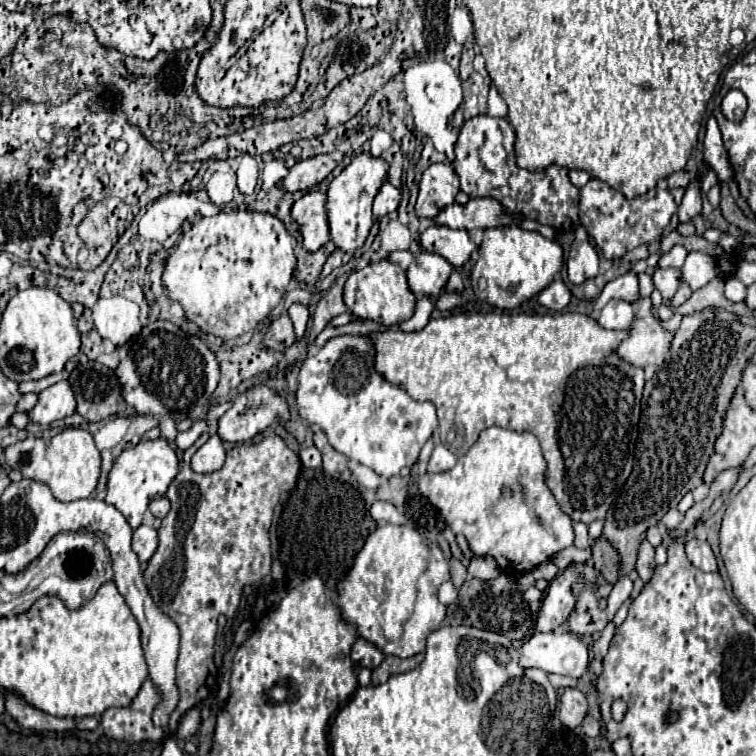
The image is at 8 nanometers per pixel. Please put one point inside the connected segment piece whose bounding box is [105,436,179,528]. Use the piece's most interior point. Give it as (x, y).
(142, 473)

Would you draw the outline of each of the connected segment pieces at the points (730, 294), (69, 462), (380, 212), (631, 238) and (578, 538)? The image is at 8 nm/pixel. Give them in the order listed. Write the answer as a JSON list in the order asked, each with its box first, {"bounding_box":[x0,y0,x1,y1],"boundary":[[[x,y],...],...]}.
[{"bounding_box":[725,278,747,302],"boundary":[[[729,278],[729,280],[725,282],[725,296],[727,296],[729,300],[733,300],[733,302],[743,302],[743,300],[745,300],[745,292],[747,292],[745,284],[739,282],[737,278]]]},{"bounding_box":[5,428,101,502],"boundary":[[[65,428],[49,442],[43,438],[27,438],[13,446],[5,448],[5,458],[11,468],[21,470],[25,478],[35,478],[39,482],[47,482],[51,492],[61,502],[71,502],[79,498],[89,498],[99,482],[101,472],[101,454],[93,442],[89,430],[81,428]]]},{"bounding_box":[373,182,401,218],"boundary":[[[385,182],[385,184],[379,188],[377,196],[375,196],[375,202],[373,202],[373,216],[375,216],[375,218],[381,218],[381,216],[385,216],[385,214],[397,210],[399,200],[401,200],[399,190],[397,190],[391,182]]]},{"bounding_box":[579,178,677,260],"boundary":[[[591,178],[579,190],[579,218],[585,226],[587,234],[593,238],[595,246],[603,252],[607,260],[621,258],[627,250],[633,250],[641,244],[651,244],[659,240],[665,228],[671,222],[671,216],[677,212],[677,204],[669,190],[651,189],[645,196],[627,200],[619,190],[611,188],[609,184]]]},{"bounding_box":[575,522,591,548],"boundary":[[[583,522],[575,524],[575,546],[577,548],[589,548],[591,546],[591,538],[587,534],[587,524],[583,524]]]}]

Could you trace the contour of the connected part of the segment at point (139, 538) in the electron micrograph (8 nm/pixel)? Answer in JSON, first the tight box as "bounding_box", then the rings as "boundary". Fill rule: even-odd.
{"bounding_box":[133,526,157,562],"boundary":[[[139,526],[133,530],[133,552],[139,562],[147,562],[157,550],[157,530],[153,526]]]}

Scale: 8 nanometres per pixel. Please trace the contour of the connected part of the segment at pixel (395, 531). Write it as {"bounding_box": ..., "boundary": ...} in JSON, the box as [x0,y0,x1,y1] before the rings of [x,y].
{"bounding_box":[339,524,449,658],"boundary":[[[379,524],[357,554],[347,578],[339,584],[339,606],[343,610],[343,616],[357,626],[361,638],[373,642],[385,654],[409,658],[425,650],[427,636],[445,620],[445,606],[437,600],[437,588],[445,580],[449,580],[449,564],[437,544],[425,540],[415,528]]]}

